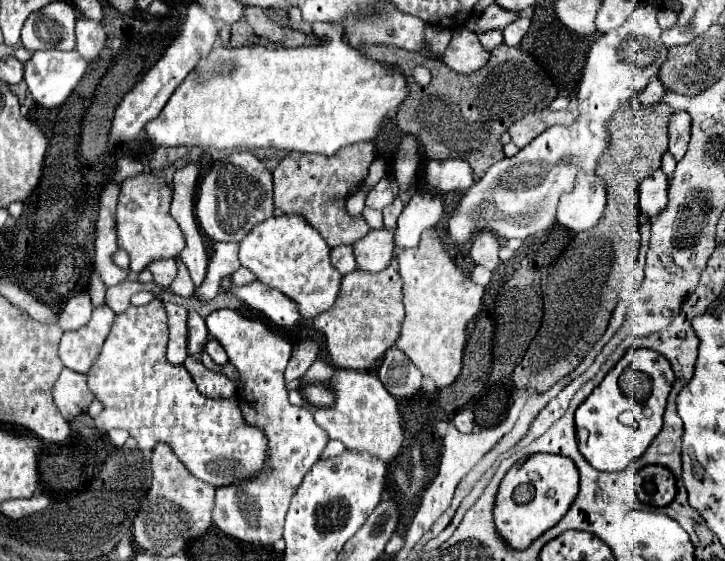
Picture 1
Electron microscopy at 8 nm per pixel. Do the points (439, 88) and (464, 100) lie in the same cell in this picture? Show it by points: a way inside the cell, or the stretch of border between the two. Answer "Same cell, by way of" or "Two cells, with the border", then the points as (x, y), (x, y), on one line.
Same cell, by way of (452, 93)

